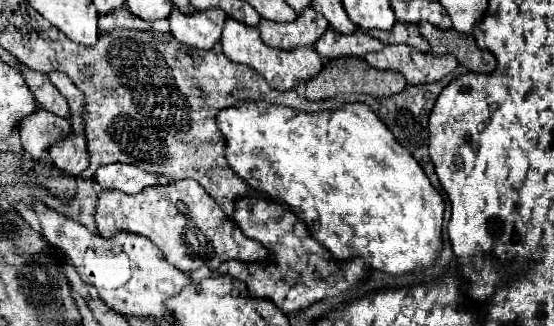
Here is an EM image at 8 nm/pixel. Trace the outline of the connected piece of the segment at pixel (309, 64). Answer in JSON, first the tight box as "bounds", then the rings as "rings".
{"bounds":[220,19,322,91],"rings":[[[226,19],[224,35],[222,35],[220,43],[222,43],[222,51],[228,55],[228,59],[232,59],[234,63],[244,63],[244,65],[254,67],[258,73],[262,73],[266,77],[270,87],[274,87],[278,91],[288,91],[294,87],[296,81],[312,79],[322,69],[322,59],[320,59],[320,55],[316,55],[314,47],[300,47],[296,51],[276,51],[260,39],[258,27],[244,27],[244,23],[236,23],[236,19]]]}

